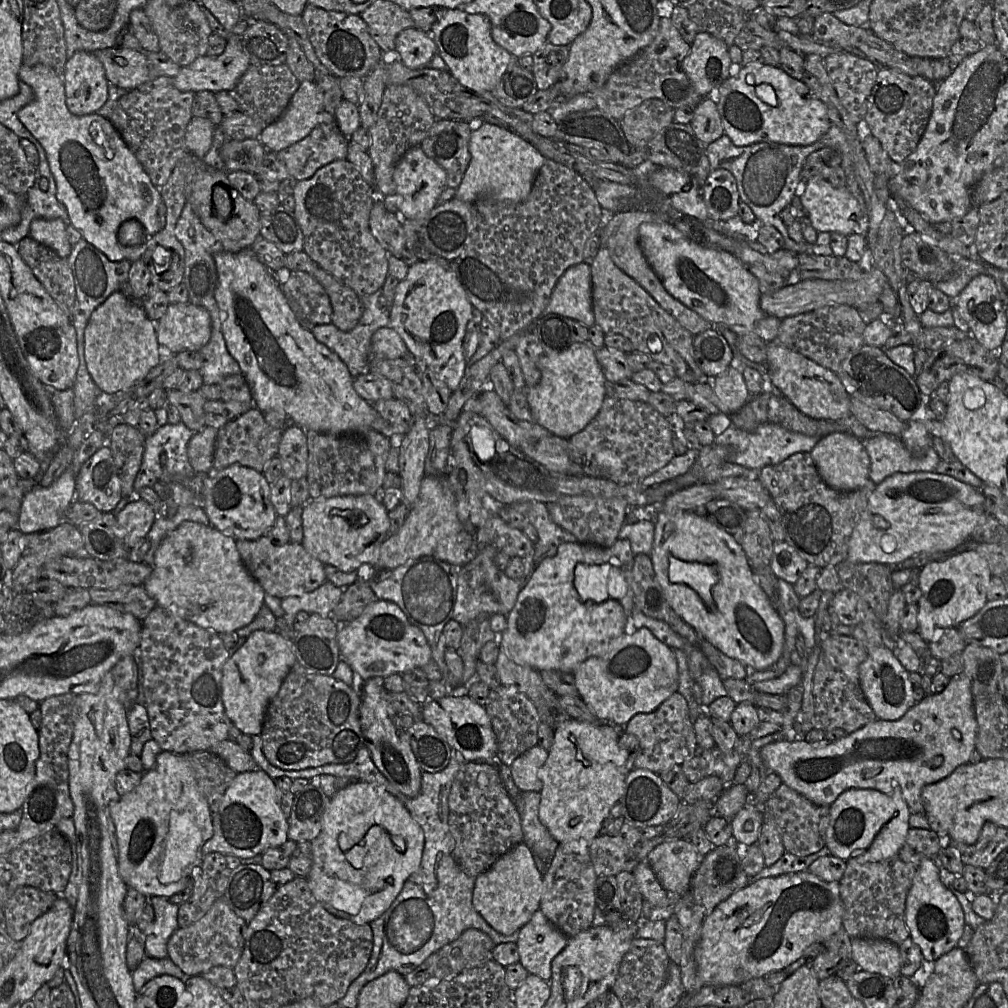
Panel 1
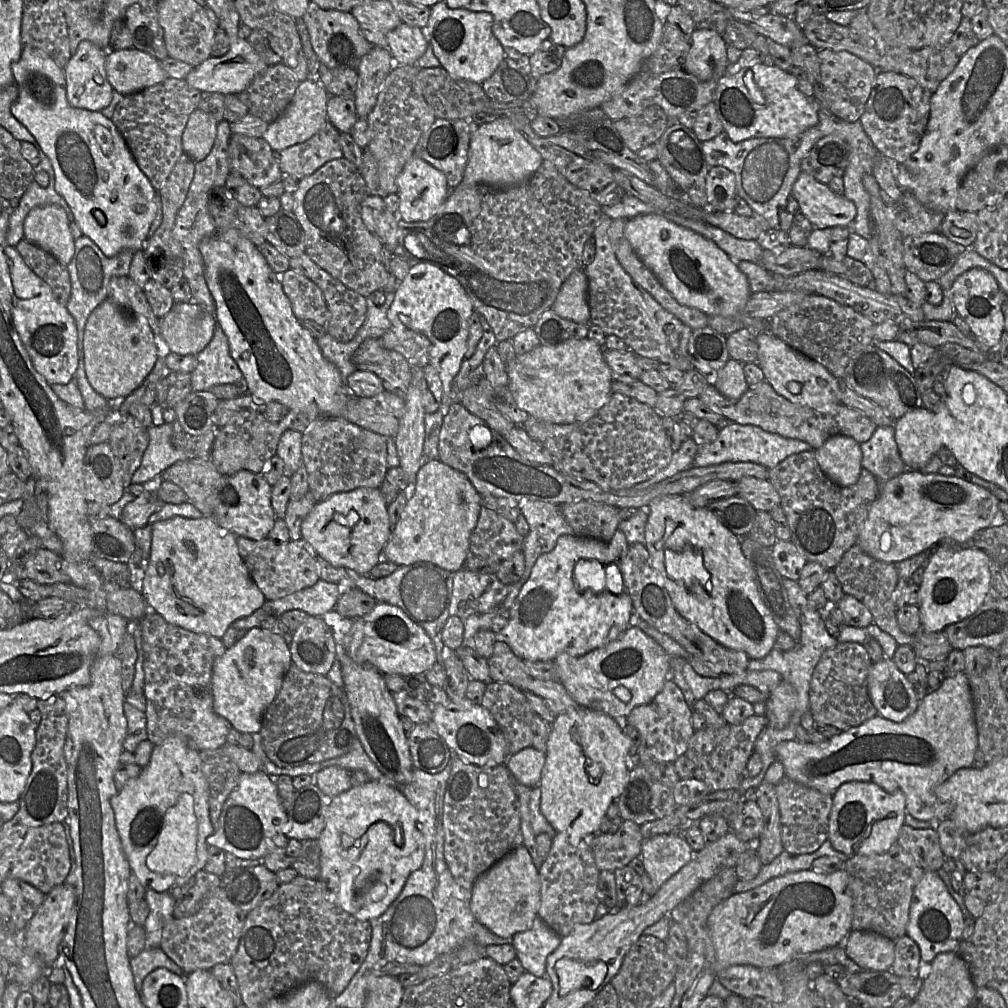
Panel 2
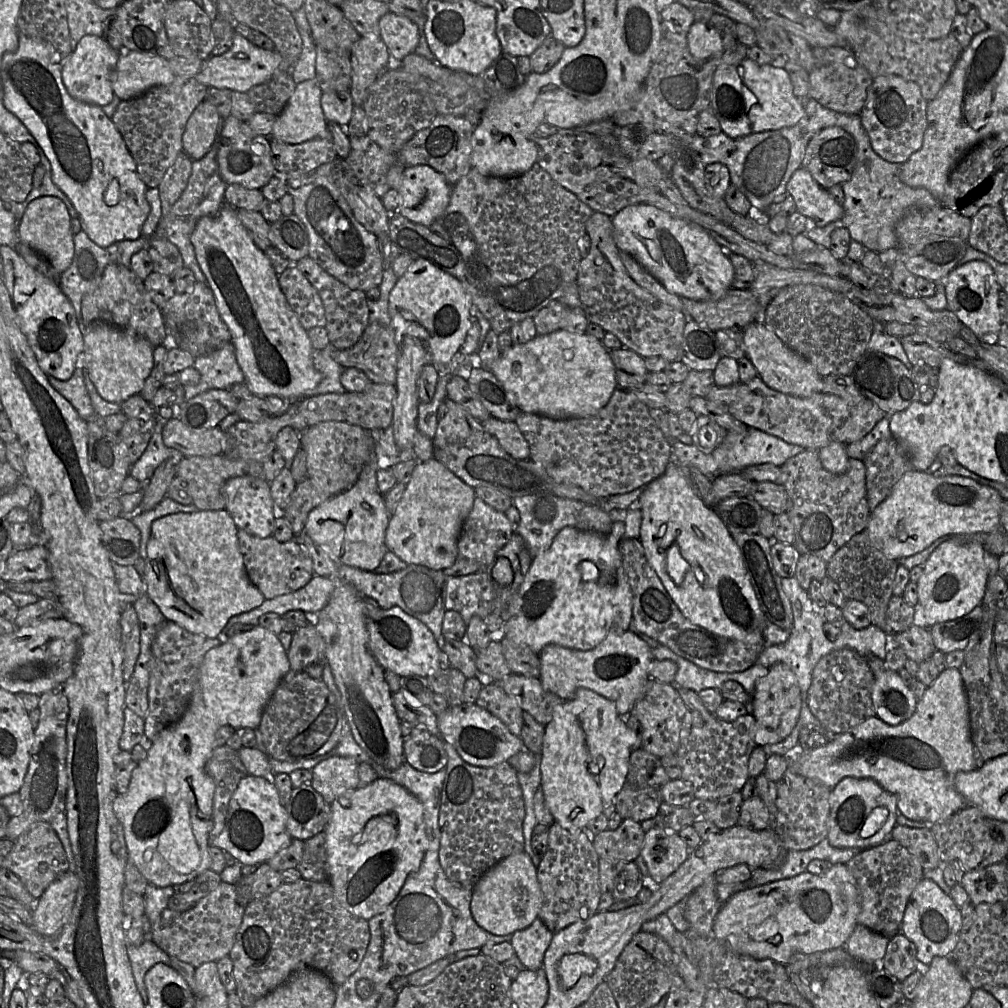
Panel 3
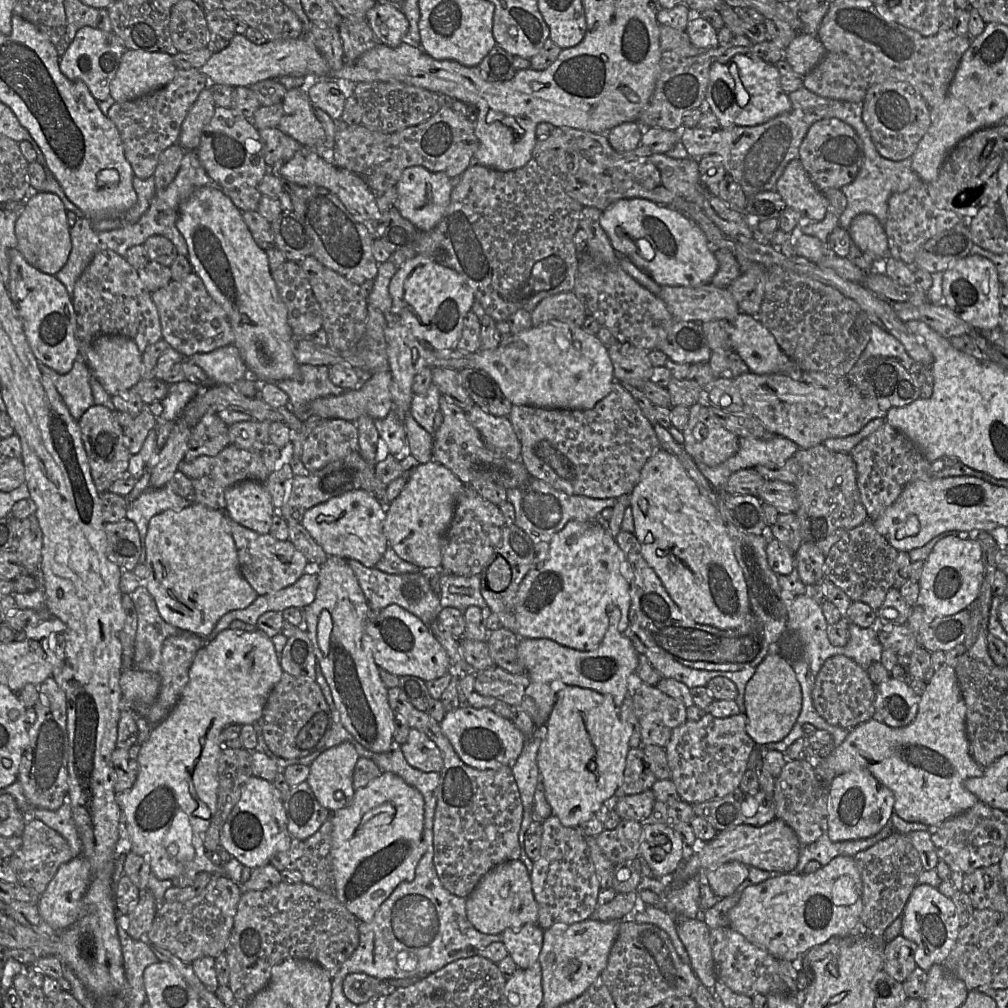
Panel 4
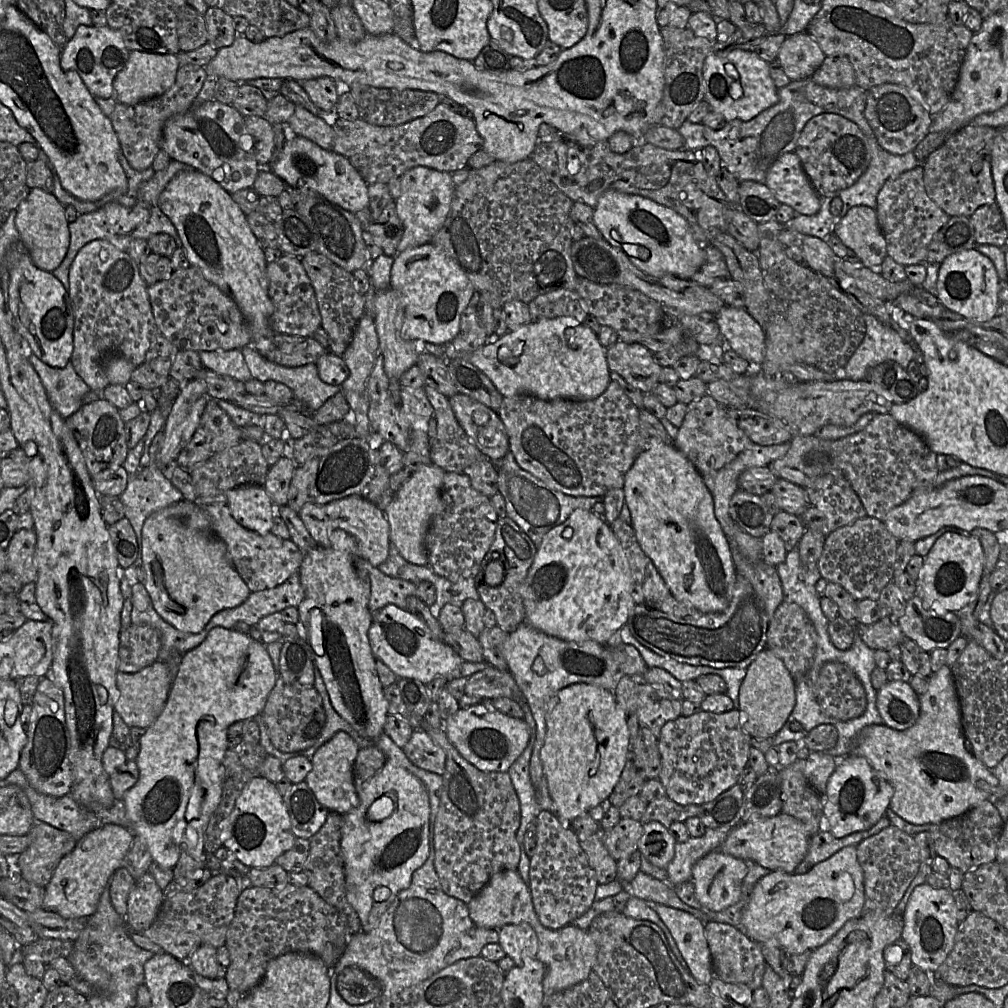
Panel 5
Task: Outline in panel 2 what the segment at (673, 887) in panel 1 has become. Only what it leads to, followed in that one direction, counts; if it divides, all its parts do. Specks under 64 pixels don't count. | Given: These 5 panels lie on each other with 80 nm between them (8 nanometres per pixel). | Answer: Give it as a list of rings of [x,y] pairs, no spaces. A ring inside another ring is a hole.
[[[680,833],[658,834],[644,840],[641,859],[653,884],[660,887],[686,865],[694,853]]]

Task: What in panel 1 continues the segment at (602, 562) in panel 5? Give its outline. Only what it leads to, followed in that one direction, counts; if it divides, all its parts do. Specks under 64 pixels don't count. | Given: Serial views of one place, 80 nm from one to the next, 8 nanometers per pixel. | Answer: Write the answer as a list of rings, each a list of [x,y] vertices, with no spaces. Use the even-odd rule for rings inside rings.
[[[566,542],[560,544],[555,556],[545,558],[533,570],[530,578],[518,593],[514,607],[506,616],[507,628],[502,632],[501,645],[515,663],[538,671],[558,669],[572,672],[576,666],[588,658],[604,656],[611,649],[611,644],[625,634],[629,616],[619,600],[610,597],[601,603],[584,601],[573,583],[574,569],[578,563],[597,565],[607,563],[610,558],[609,548],[589,543]]]

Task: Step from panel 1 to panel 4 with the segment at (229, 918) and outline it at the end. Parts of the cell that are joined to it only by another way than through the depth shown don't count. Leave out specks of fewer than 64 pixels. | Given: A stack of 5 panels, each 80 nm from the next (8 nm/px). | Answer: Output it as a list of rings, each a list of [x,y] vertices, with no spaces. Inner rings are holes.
[[[214,876],[204,890],[186,902],[162,902],[144,940],[168,950],[185,963],[224,953],[241,897],[240,884],[226,876]]]

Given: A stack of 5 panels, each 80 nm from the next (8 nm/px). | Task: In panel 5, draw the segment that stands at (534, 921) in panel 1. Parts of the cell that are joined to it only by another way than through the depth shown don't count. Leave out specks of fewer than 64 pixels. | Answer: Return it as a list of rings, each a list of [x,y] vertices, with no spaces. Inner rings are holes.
[[[528,923],[507,924],[498,929],[499,945],[506,955],[522,966],[524,957],[536,957],[539,948],[537,933]]]

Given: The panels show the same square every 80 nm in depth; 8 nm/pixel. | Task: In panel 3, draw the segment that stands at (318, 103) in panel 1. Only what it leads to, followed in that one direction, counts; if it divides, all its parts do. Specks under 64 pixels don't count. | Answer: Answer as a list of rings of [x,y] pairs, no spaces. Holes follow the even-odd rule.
[[[316,79],[298,83],[288,103],[277,115],[269,137],[287,144],[299,144],[317,137],[331,138],[327,128],[328,121],[321,107],[322,93],[323,91]]]

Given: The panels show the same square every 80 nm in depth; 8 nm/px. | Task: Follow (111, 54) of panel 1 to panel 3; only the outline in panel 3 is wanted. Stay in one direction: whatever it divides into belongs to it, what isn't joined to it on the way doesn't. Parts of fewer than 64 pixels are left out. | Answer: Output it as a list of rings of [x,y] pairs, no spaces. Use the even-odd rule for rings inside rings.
[[[120,49],[112,74],[114,95],[122,101],[142,95],[154,86],[168,85],[176,77],[168,60],[151,53]]]

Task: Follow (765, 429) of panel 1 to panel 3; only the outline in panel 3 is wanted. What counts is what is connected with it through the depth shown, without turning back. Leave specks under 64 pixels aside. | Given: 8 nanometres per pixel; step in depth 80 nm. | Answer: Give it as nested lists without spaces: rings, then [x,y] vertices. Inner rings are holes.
[[[749,427],[746,431],[735,432],[728,431],[722,443],[711,453],[703,453],[694,444],[690,434],[683,432],[675,438],[672,437],[672,460],[677,461],[683,467],[695,467],[700,470],[709,479],[715,479],[718,476],[740,472],[749,465],[771,463],[781,466],[789,458],[802,452],[802,446],[791,444],[783,439],[766,433],[757,428]]]

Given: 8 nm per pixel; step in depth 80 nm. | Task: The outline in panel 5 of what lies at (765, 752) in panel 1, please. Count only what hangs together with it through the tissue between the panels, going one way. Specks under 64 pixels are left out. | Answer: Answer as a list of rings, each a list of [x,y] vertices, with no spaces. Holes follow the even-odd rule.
[[[943,665],[928,678],[928,689],[920,696],[920,713],[913,726],[896,730],[885,724],[862,729],[851,753],[863,756],[894,789],[890,808],[905,821],[936,824],[960,816],[990,794],[977,786],[979,780],[998,785],[992,770],[964,746],[960,703],[951,667]]]

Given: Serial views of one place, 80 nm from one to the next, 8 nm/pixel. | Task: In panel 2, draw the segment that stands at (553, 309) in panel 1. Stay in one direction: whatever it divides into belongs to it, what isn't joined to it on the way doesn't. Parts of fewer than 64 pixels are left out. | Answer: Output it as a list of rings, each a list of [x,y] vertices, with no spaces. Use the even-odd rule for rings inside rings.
[[[583,268],[576,269],[563,282],[551,309],[563,318],[591,324],[587,296],[587,276]]]

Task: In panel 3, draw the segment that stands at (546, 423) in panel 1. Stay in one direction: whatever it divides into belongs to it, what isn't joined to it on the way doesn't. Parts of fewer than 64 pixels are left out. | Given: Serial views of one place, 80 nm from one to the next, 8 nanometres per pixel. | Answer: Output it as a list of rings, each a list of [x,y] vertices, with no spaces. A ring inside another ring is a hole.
[[[558,330],[537,335],[524,344],[513,344],[493,364],[491,372],[502,383],[510,400],[523,412],[551,419],[584,418],[596,414],[618,387],[610,351],[595,336]]]

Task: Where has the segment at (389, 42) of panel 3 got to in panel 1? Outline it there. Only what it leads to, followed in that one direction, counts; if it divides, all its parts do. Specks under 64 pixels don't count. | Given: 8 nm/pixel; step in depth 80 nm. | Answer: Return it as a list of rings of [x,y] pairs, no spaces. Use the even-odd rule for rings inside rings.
[[[417,28],[402,30],[395,39],[395,55],[409,69],[427,68],[437,46],[430,33]]]

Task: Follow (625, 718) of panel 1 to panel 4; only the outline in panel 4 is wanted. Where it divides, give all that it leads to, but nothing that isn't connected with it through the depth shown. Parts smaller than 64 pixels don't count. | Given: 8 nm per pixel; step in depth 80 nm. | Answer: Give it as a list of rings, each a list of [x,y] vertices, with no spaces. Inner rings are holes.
[[[613,609],[611,617],[610,617],[610,621],[609,621],[609,626],[607,627],[607,630],[606,630],[606,633],[605,633],[605,636],[604,636],[603,640],[600,642],[600,644],[595,649],[588,650],[588,651],[581,651],[581,650],[576,650],[576,649],[569,648],[569,647],[566,647],[566,646],[562,646],[562,645],[558,644],[557,642],[555,642],[553,640],[550,640],[550,639],[546,639],[546,638],[537,638],[537,639],[519,638],[518,649],[517,649],[518,658],[519,658],[520,662],[522,663],[522,665],[524,667],[524,670],[525,670],[524,673],[530,679],[530,685],[527,689],[527,693],[535,701],[540,715],[545,720],[545,724],[546,724],[547,719],[548,719],[548,717],[549,717],[549,715],[552,711],[553,706],[554,706],[557,693],[561,689],[565,688],[566,686],[578,686],[578,687],[593,689],[593,690],[595,690],[597,692],[600,692],[600,693],[603,693],[603,694],[610,694],[617,707],[620,707],[622,705],[625,697],[629,694],[629,678],[630,678],[631,675],[633,675],[635,673],[635,671],[637,669],[637,666],[638,666],[638,652],[636,651],[636,649],[632,645],[631,641],[628,638],[626,638],[623,635],[623,633],[620,633],[620,631],[618,630],[619,621],[620,621],[619,610],[618,609]]]

